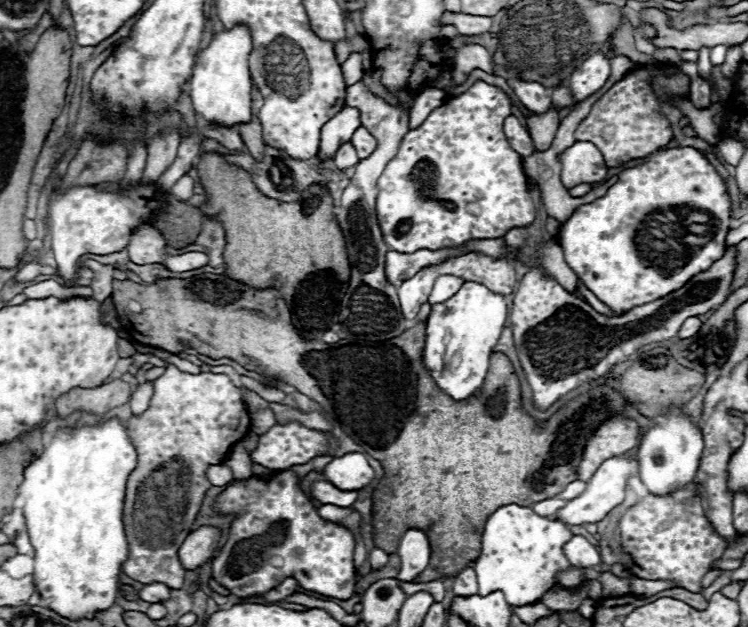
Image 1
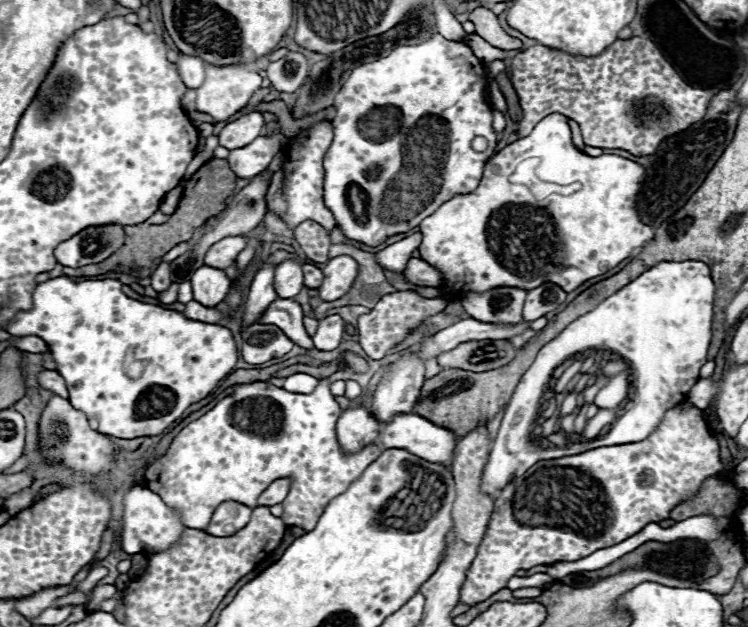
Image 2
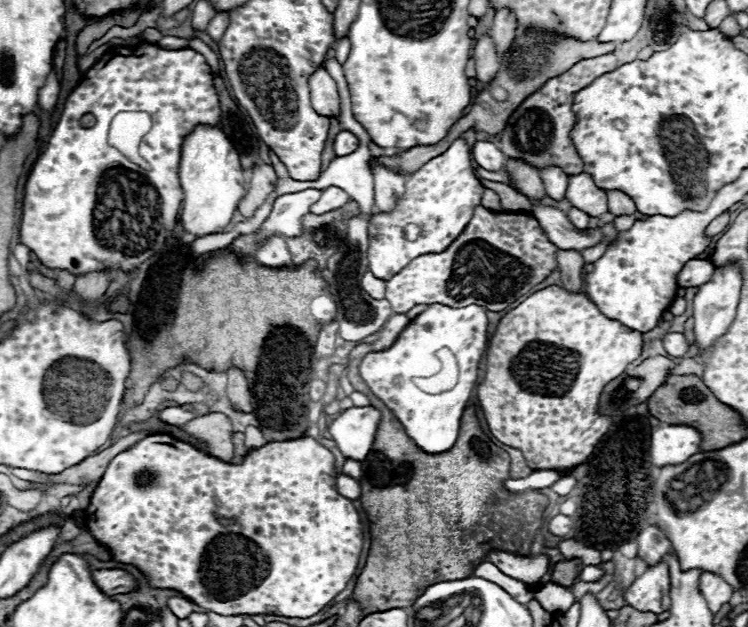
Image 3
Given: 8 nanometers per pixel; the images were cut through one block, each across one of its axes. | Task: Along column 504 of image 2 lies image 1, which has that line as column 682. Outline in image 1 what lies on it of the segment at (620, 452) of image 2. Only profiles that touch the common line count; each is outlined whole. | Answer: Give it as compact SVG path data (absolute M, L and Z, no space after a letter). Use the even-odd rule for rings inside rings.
M694 482L666 496L648 494L628 508L620 520L620 536L622 550L630 560L628 570L634 576L646 580L674 580L680 588L690 592L702 590L700 580L706 574L706 566L728 548L728 540L722 538L706 518Z

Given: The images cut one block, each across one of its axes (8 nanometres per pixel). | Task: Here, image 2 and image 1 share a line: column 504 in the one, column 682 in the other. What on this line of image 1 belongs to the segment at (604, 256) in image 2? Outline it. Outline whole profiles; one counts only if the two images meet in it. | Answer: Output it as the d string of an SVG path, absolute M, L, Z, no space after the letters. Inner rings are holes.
M690 146L658 148L644 162L620 172L620 178L602 198L578 206L560 226L560 246L566 264L578 274L582 284L616 314L634 306L654 302L682 288L694 274L708 270L712 262L726 252L726 234L730 230L732 200L716 168Z

